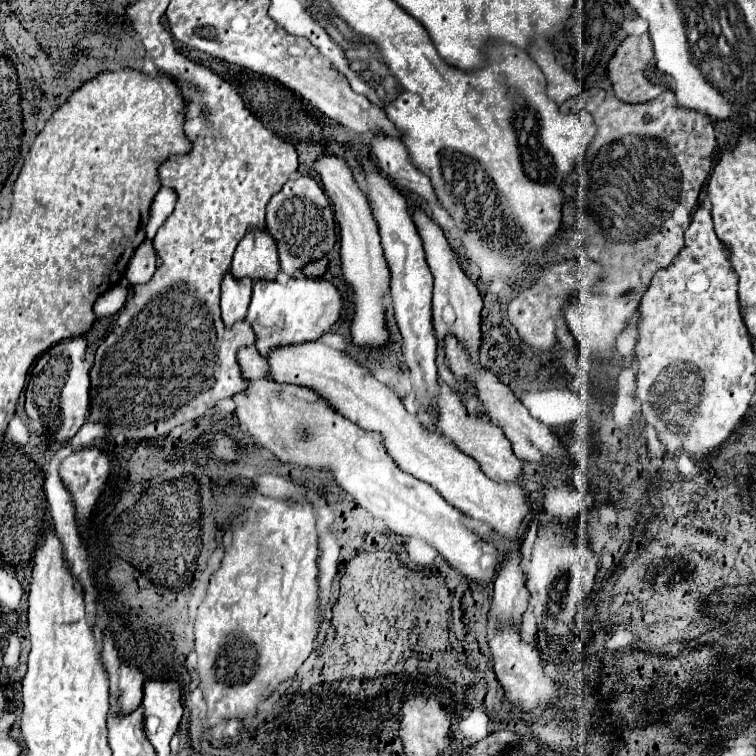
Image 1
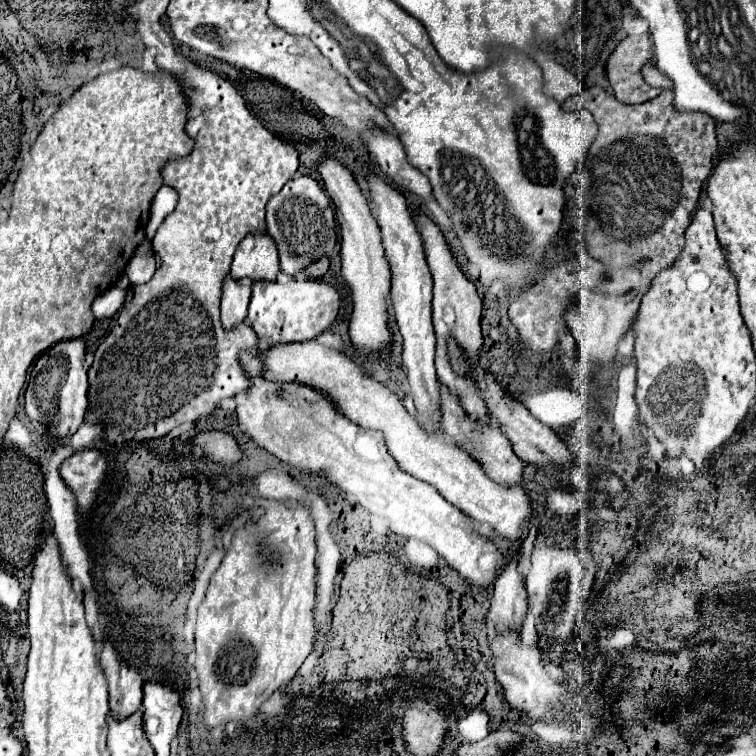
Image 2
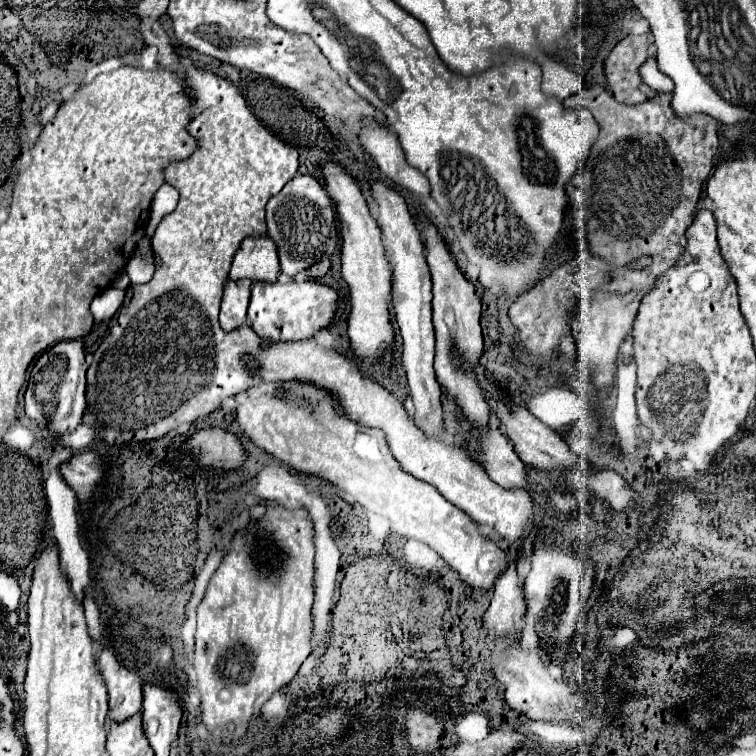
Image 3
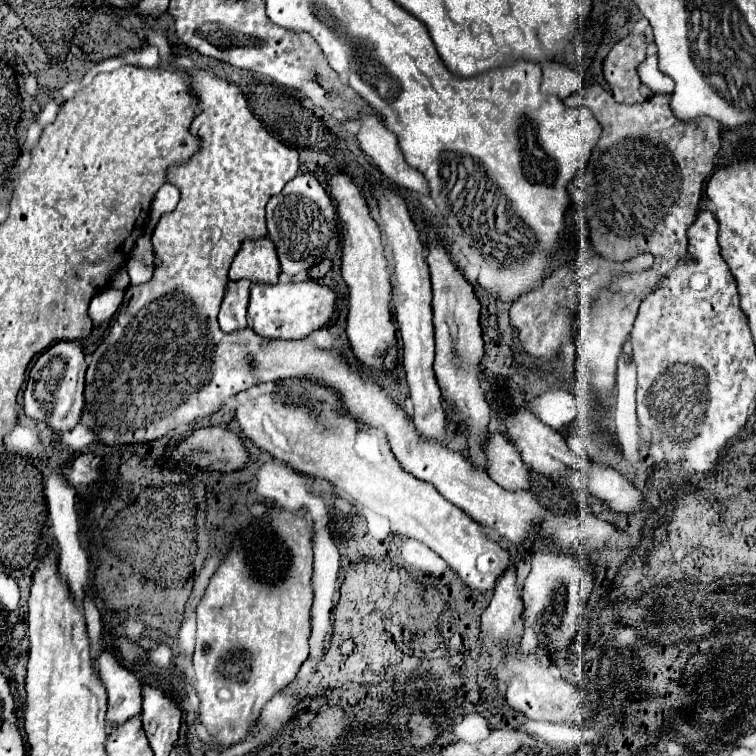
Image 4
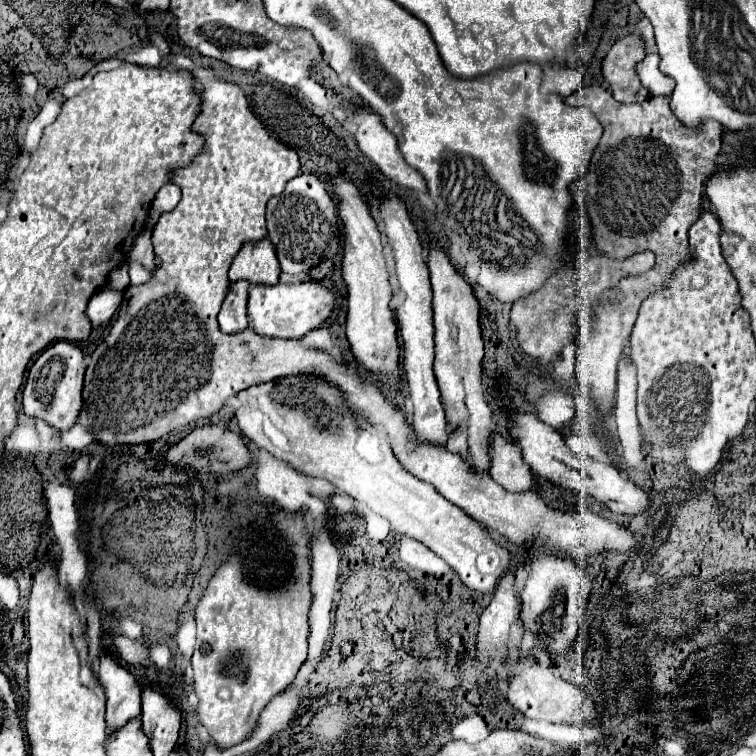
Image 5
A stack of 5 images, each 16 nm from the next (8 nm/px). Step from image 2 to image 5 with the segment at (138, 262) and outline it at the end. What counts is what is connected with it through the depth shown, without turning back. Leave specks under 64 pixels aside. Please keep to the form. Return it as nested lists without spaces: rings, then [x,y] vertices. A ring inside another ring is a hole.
[[[128,262],[128,274],[130,274],[130,284],[142,284],[152,278],[150,272],[138,262]]]

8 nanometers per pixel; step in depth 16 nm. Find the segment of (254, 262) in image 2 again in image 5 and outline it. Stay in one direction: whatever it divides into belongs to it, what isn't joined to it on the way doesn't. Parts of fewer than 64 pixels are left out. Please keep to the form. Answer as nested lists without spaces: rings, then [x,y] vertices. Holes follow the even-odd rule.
[[[268,238],[246,242],[230,266],[230,282],[250,280],[252,284],[278,284],[280,264],[274,244]]]

